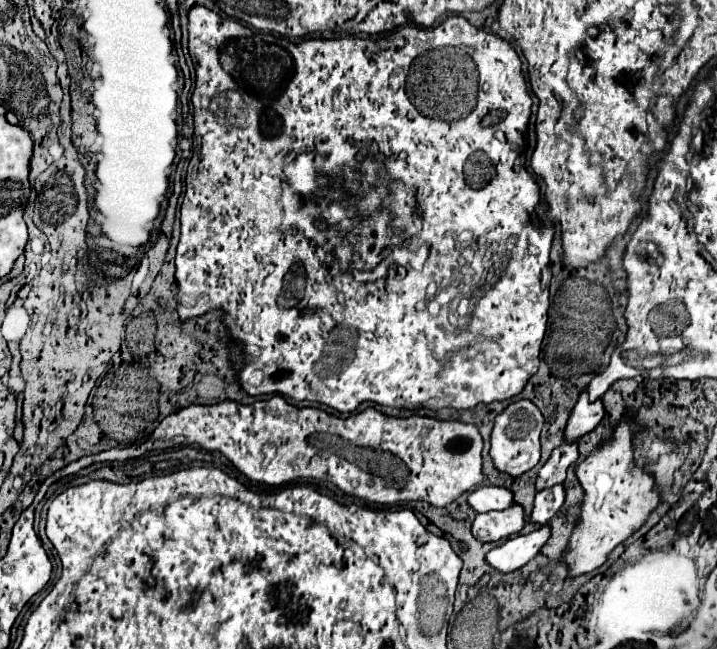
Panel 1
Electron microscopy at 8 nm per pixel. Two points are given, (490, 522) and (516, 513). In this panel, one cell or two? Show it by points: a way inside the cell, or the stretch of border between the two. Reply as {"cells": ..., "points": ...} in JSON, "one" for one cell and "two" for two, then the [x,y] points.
{"cells":"one","points":[[494,530]]}

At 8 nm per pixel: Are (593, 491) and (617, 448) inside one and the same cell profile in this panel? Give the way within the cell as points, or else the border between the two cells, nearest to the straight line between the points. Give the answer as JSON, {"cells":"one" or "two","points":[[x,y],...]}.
{"cells":"one","points":[[585,482]]}

